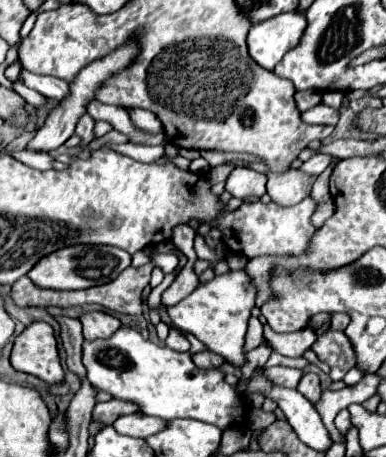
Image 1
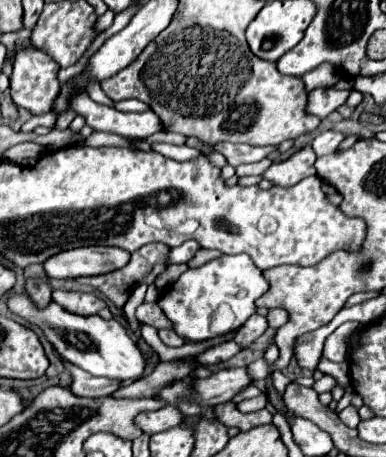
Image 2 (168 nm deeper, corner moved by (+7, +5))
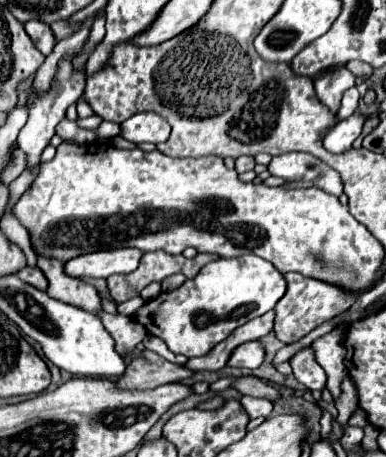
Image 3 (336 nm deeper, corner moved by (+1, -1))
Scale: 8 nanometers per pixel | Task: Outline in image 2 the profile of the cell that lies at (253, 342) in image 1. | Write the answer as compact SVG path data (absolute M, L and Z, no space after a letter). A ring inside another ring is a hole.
M157 302L143 303L136 310L136 318L142 324L147 324L156 329L172 329L173 325L164 315Z

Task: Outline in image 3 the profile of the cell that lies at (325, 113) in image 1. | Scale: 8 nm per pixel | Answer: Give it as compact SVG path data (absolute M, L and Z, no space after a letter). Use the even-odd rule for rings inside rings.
M332 67L332 69L324 71L322 77L314 79L316 95L332 113L336 113L340 107L342 93L346 89L354 87L354 81L356 81L356 77L346 67Z

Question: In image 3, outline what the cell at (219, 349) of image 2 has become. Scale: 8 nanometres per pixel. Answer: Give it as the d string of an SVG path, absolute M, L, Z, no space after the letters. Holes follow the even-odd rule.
M250 341L244 343L240 347L236 347L236 351L232 353L228 367L248 367L248 369L256 369L264 363L266 351L264 345L260 341Z

